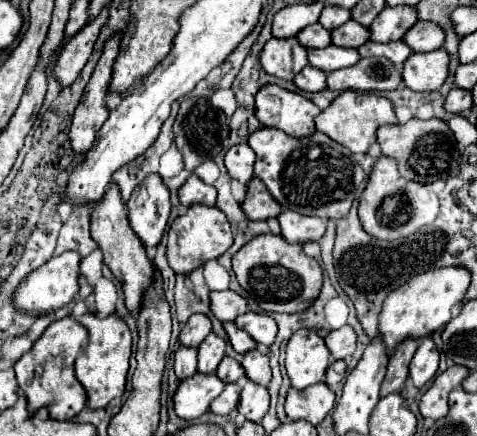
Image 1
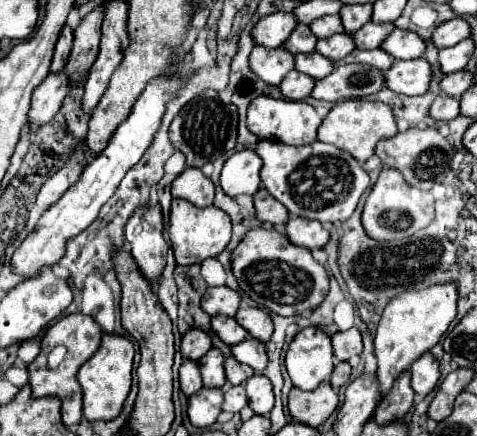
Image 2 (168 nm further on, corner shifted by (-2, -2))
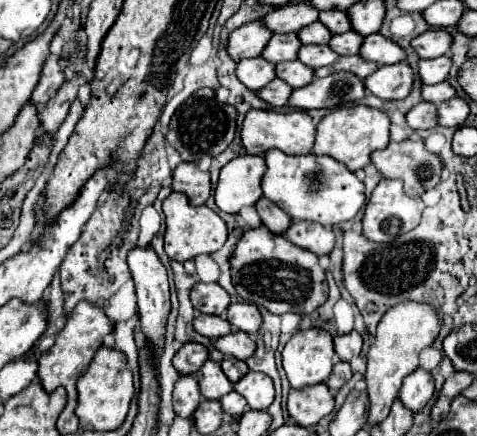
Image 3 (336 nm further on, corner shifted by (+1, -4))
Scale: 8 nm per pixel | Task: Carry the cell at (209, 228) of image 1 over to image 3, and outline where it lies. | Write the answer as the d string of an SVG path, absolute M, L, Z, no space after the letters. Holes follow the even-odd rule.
M171 192L163 202L163 214L165 214L165 252L171 260L185 262L199 254L213 254L217 252L225 240L227 240L227 226L219 218L217 212L213 212L209 206L191 206L187 196L181 192Z

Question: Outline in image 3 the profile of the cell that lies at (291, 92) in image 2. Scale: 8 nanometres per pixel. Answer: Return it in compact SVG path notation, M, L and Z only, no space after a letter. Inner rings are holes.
M275 78L265 88L261 88L257 92L257 96L261 100L265 100L267 104L271 104L271 106L285 106L287 104L287 96L291 96L291 86L287 86L283 80Z

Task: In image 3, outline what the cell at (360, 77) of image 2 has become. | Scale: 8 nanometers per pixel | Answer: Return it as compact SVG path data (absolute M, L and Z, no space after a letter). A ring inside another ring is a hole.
M335 72L327 78L315 78L311 84L291 92L287 106L297 110L335 108L365 96L363 82L351 72Z

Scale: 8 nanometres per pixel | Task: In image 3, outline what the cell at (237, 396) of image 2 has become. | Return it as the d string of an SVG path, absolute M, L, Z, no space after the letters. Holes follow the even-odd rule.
M233 390L231 394L227 394L227 396L223 396L223 398L221 398L221 404L223 404L223 410L225 410L227 414L231 414L233 418L239 418L239 416L245 412L245 408L247 408L247 402L245 402L243 396L237 394L235 390Z

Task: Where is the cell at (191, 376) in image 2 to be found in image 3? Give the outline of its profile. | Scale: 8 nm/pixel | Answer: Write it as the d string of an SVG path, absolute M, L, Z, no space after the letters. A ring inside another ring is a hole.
M181 376L173 390L173 410L177 416L191 418L201 404L201 392L193 376Z

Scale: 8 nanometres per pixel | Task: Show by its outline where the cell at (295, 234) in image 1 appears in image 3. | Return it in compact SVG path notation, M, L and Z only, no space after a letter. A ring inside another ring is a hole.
M293 222L291 228L285 232L285 238L317 256L329 254L335 246L333 232L317 222Z

